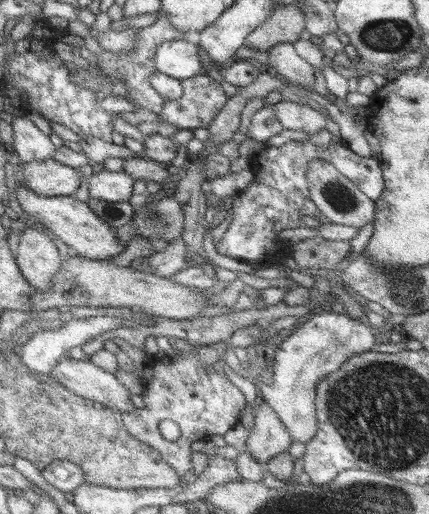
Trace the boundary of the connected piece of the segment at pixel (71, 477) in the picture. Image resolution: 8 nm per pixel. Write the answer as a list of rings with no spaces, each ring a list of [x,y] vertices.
[[[56,460],[43,472],[50,484],[65,492],[74,493],[86,483],[85,471],[78,464],[67,460]]]

